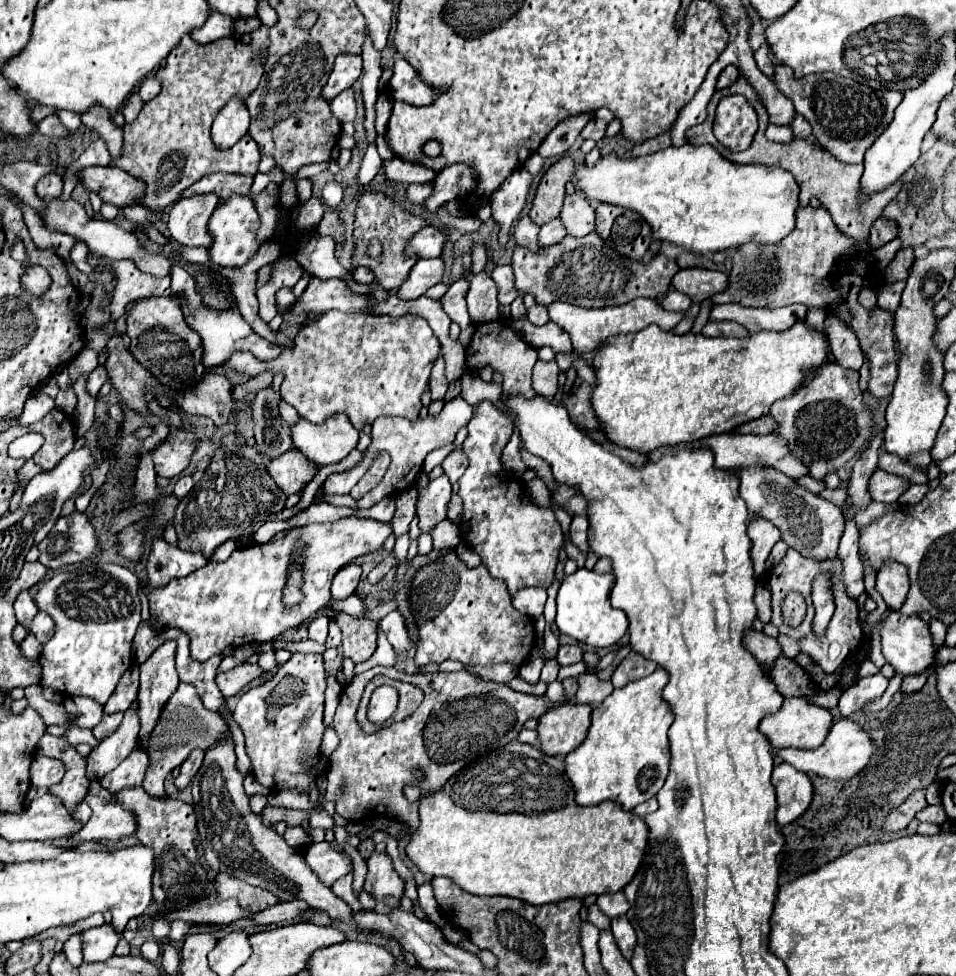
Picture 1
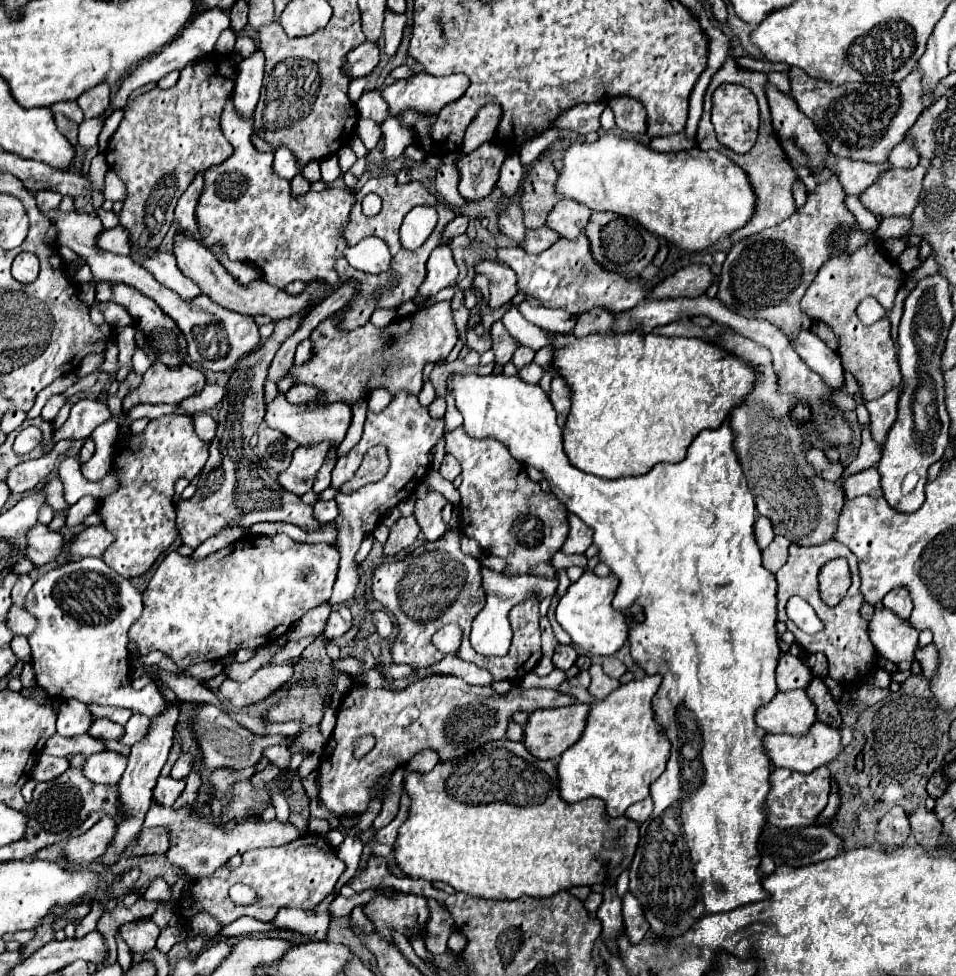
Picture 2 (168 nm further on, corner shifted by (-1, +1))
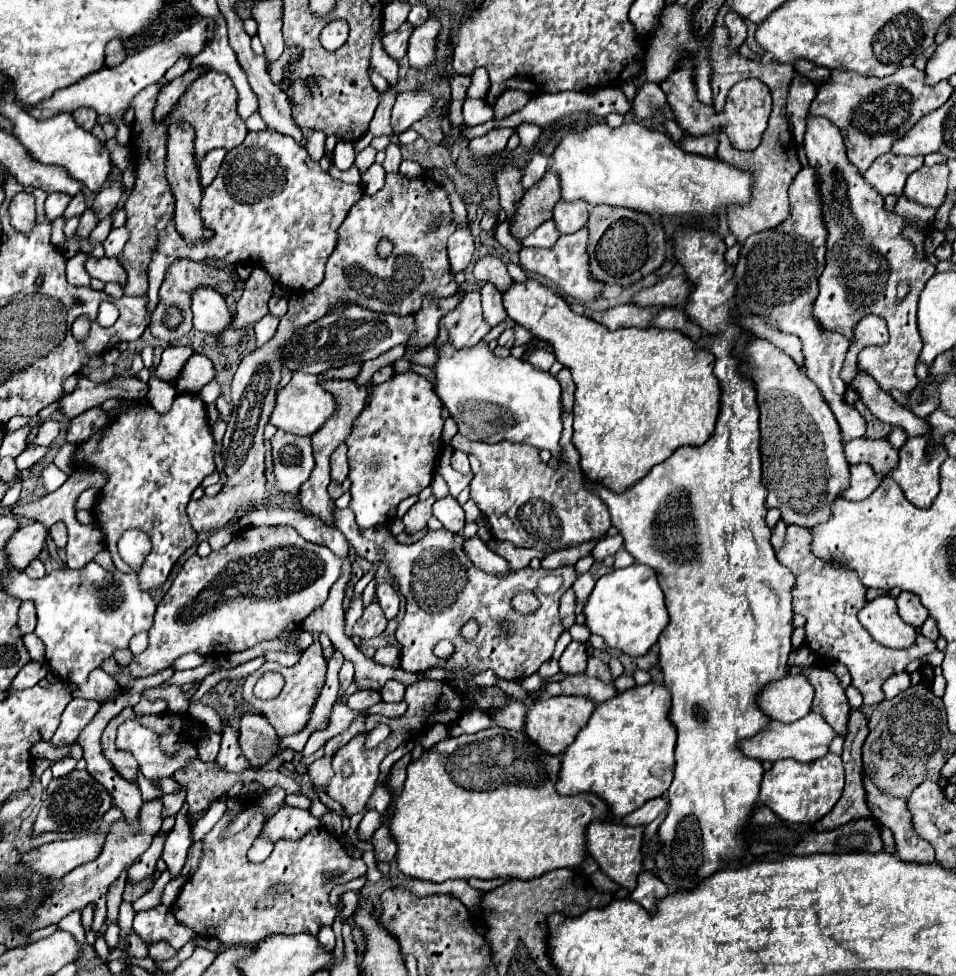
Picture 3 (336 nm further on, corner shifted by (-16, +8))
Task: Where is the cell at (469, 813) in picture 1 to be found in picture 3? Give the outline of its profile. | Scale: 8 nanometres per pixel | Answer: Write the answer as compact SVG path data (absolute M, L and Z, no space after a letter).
M490 726L486 730L480 730L476 734L462 734L462 736L450 736L444 738L442 742L438 742L436 746L432 746L430 750L424 750L424 754L418 760L412 760L408 764L408 774L406 774L406 782L402 786L402 792L394 792L386 782L382 780L382 786L390 790L392 800L388 804L388 808L392 808L392 814L384 814L382 822L388 826L394 842L398 844L398 852L396 852L396 862L402 874L406 874L408 878L416 878L416 880L428 880L428 882L444 882L444 880L454 880L454 878L462 878L468 880L472 876L476 878L534 878L540 874L546 874L548 870L556 870L556 868L572 868L578 866L584 856L586 856L586 848L584 848L584 834L586 834L586 826L588 822L596 820L596 818L608 818L608 808L606 802L602 802L598 796L594 794L576 794L576 796L560 796L554 788L556 778L558 778L558 768L560 768L560 756L552 756L546 754L544 750L540 750L530 738L526 738L524 732L516 732L516 730L500 730L498 726Z

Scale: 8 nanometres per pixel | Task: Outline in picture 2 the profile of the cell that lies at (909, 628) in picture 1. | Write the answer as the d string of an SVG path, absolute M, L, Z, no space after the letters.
M889 609L875 611L873 619L869 621L871 643L891 663L915 661L915 651L919 647L917 635L917 629L907 619L901 619Z

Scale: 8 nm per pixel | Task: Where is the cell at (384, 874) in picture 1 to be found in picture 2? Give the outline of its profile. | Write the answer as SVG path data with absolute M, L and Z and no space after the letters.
M397 891L391 897L379 893L363 907L365 915L375 921L375 929L391 941L389 929L399 929L405 935L417 933L419 925L427 923L429 907L423 895Z

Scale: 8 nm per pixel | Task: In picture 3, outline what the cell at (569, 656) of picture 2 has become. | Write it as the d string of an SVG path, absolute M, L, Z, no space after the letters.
M570 642L564 650L564 654L560 656L558 664L560 664L560 672L564 674L580 674L586 668L586 646L582 642Z

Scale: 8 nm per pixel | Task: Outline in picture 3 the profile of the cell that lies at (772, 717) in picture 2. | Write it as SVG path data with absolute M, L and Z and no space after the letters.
M788 674L760 690L756 704L770 720L794 722L810 712L814 688L804 674Z

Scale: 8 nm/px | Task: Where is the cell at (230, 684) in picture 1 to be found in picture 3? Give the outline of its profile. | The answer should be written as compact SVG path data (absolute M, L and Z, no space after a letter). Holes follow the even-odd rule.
M314 642L308 650L302 652L302 658L300 658L300 662L298 662L294 668L284 668L284 666L280 666L280 664L276 664L276 662L266 662L260 670L256 670L254 674L250 674L250 676L246 678L246 684L244 684L244 700L246 700L250 706L254 706L258 712L262 712L262 714L270 720L270 724L276 728L276 732L278 732L280 738L290 736L290 734L296 734L296 732L304 730L304 726L306 726L306 722L308 722L308 718L310 718L310 710L312 710L314 702L318 700L320 690L324 688L324 682L326 682L326 666L328 666L328 662L326 662L326 658L324 658L322 644L320 644L320 642ZM268 670L280 672L280 674L286 678L286 684L284 684L284 688L282 688L282 692L280 692L278 698L274 698L274 700L258 700L252 690L254 690L256 680L258 680L264 672L268 672Z

